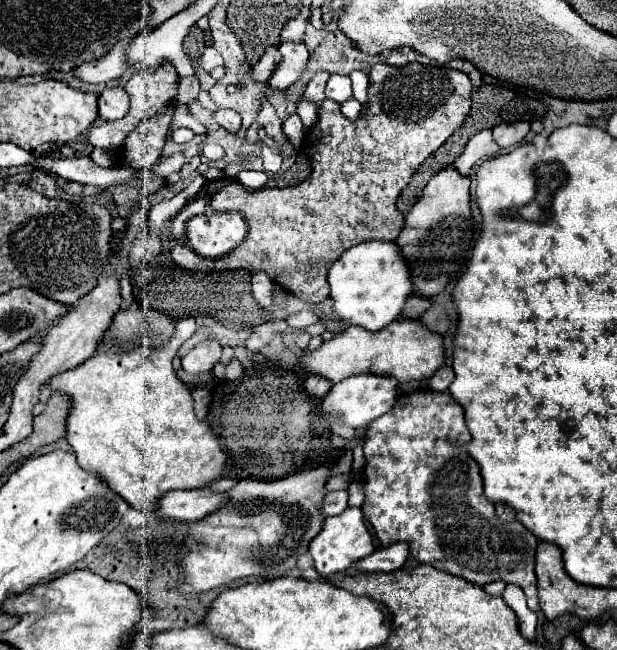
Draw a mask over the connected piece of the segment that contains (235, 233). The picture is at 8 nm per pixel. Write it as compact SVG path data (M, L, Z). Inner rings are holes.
M215 212L193 216L185 230L191 250L205 258L219 258L245 238L247 224L239 212Z

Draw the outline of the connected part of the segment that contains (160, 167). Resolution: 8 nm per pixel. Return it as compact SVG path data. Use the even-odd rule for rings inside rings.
M177 152L158 163L155 166L155 172L163 178L167 178L170 174L180 171L184 163L183 153Z

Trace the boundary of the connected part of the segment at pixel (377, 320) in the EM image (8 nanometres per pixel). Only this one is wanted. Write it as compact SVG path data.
M363 242L345 250L329 268L327 282L337 318L345 326L361 326L369 332L377 332L397 320L407 296L411 294L409 270L405 270L405 262L401 262L401 252L395 242Z

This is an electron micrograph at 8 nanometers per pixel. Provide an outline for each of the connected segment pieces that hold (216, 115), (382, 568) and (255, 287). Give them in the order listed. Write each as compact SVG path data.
M217 110L213 112L213 120L223 126L225 130L229 130L231 134L237 134L241 128L241 116L233 110Z
M397 542L391 544L387 548L377 548L373 554L361 558L361 562L357 560L353 564L353 570L357 572L393 572L397 568L403 566L403 562L407 560L409 554L409 546L405 542Z
M255 272L251 278L252 295L262 308L267 310L272 307L273 282L265 272Z

